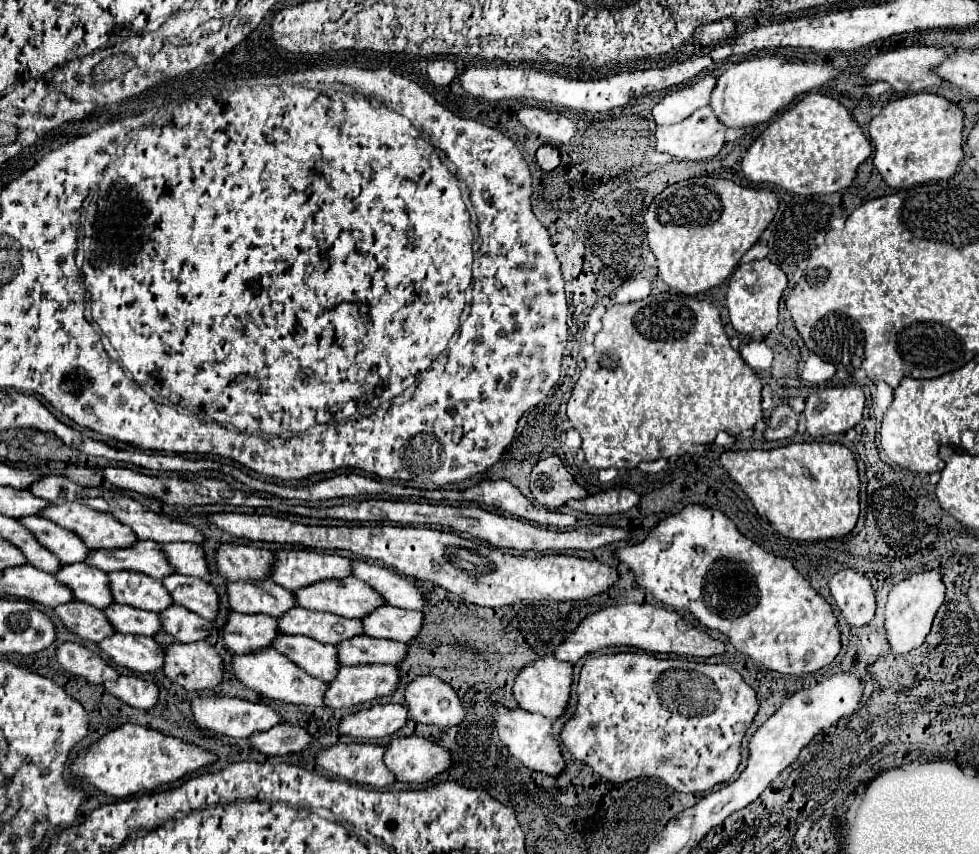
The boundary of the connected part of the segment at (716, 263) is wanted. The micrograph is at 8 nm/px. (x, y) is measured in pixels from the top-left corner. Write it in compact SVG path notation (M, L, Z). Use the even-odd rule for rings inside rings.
M692 177L666 187L654 197L644 215L646 239L658 259L662 281L686 295L722 285L742 255L772 223L776 211L778 197L774 191L742 187L728 179Z

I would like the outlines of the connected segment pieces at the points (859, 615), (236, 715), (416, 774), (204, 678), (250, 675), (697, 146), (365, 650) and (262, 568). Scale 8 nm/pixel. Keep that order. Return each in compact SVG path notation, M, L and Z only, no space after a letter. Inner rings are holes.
M844 569L830 579L828 587L850 627L862 627L872 621L876 609L874 589L864 575Z
M194 697L190 701L192 715L200 727L206 727L210 731L230 735L230 737L248 737L254 731L266 731L272 725L280 723L278 715L262 703L250 703L234 697Z
M396 737L386 747L384 765L402 783L426 783L450 767L450 755L422 737Z
M206 641L170 643L162 651L164 675L184 689L214 689L222 681L222 657Z
M258 649L244 655L234 653L232 671L242 685L254 689L264 697L296 705L322 705L322 693L326 691L326 683L316 681L308 673L302 673L302 669L298 669L292 661L286 661L286 657L282 657L282 653L278 653L276 649Z
M702 107L694 111L690 117L676 125L664 125L656 129L656 149L662 153L676 155L686 161L700 161L700 159L712 159L720 153L724 147L724 135L726 135L726 125L714 115L712 107Z
M356 635L336 645L338 661L342 665L364 665L364 663L398 663L406 655L406 643L392 639L374 639L370 635Z
M220 543L216 547L218 573L228 581L238 579L268 579L272 553L252 545Z

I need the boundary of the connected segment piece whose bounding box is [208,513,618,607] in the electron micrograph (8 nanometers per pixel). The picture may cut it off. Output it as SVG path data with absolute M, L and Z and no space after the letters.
M212 513L210 521L234 537L270 543L294 543L308 549L346 549L360 559L370 559L376 565L396 569L414 579L432 581L450 593L482 607L512 605L520 599L576 601L598 595L614 585L616 569L594 559L578 559L570 555L520 557L502 553L484 541L460 537L454 531L438 531L430 527L400 527L400 525L358 525L358 527L320 527L292 523L278 515L256 513Z

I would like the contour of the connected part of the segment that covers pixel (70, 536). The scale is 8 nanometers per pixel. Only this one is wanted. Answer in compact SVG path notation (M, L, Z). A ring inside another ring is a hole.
M32 515L32 517L22 517L18 519L34 537L38 543L42 543L50 553L54 553L62 565L68 563L78 563L86 559L86 553L90 551L76 533L62 529L60 525L54 525L52 521L46 521L44 517Z

